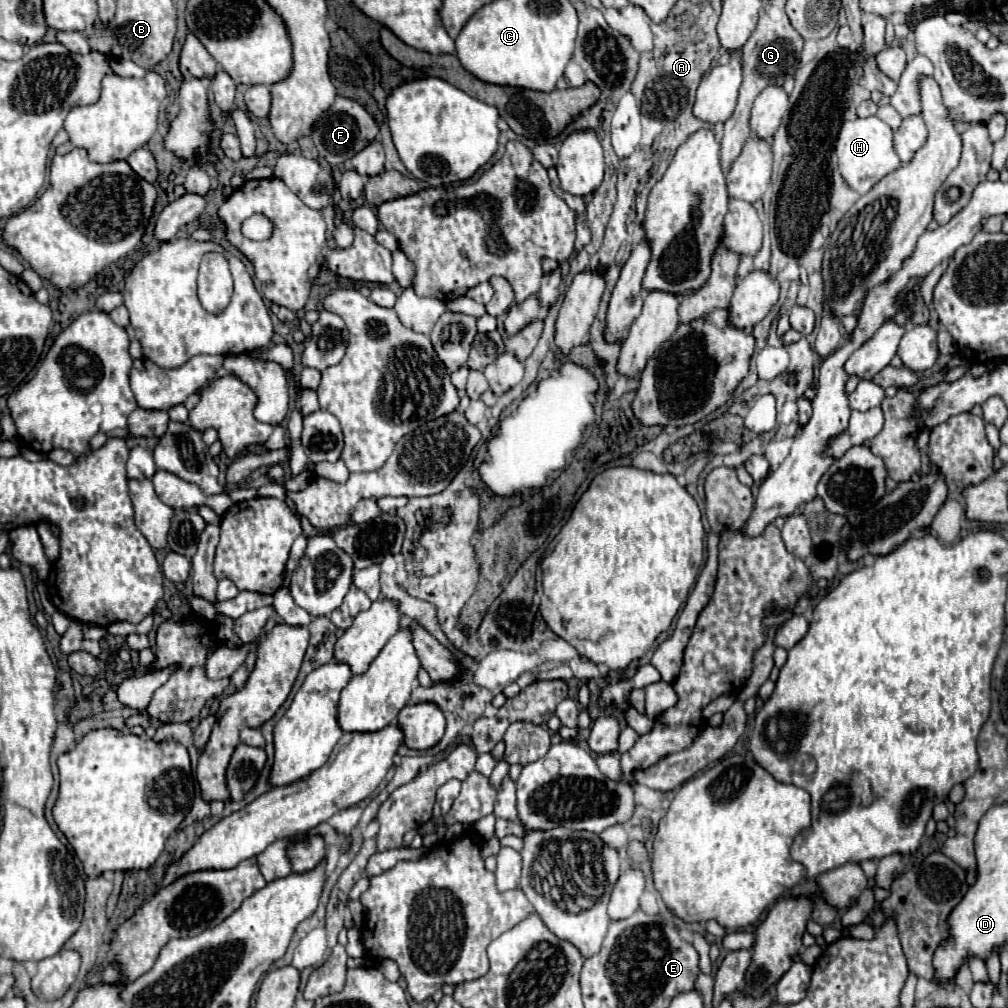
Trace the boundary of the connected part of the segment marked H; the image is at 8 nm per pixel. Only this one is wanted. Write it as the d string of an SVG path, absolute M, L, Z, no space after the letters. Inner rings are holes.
M877 116L843 122L835 152L839 158L839 172L843 180L859 194L867 194L883 176L901 166L901 160L893 150L893 130Z

